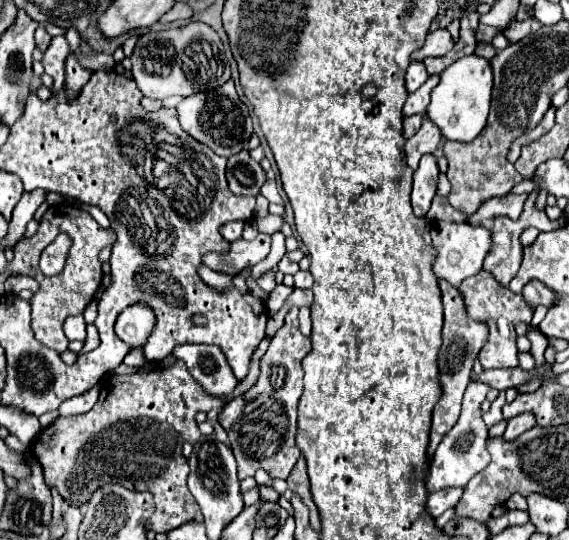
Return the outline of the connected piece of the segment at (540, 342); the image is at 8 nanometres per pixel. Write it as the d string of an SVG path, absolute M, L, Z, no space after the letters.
M532 323L528 325L530 329L528 329L528 333L526 333L526 337L530 339L530 343L532 343L532 355L534 355L534 359L536 359L536 367L542 363L542 359L544 359L544 351L546 351L546 347L548 347L548 339L545 335L542 335L542 331L538 329L538 327L534 327Z

